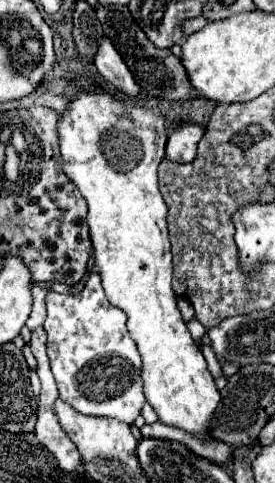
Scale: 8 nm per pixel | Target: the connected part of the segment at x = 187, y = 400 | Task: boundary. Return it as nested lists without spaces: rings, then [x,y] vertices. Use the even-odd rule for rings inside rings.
[[[88,89],[82,93],[68,111],[60,115],[58,123],[60,153],[64,173],[76,183],[84,199],[88,201],[88,227],[92,247],[96,251],[96,267],[102,277],[102,287],[112,305],[126,311],[126,327],[130,337],[136,341],[142,357],[142,379],[148,403],[158,413],[164,425],[178,427],[202,443],[216,443],[212,437],[214,411],[220,403],[214,377],[208,371],[206,359],[190,337],[190,331],[176,305],[176,293],[172,291],[172,255],[166,229],[168,207],[158,189],[158,165],[164,159],[166,149],[166,127],[160,109],[144,109],[138,105],[124,103],[106,89]]]

